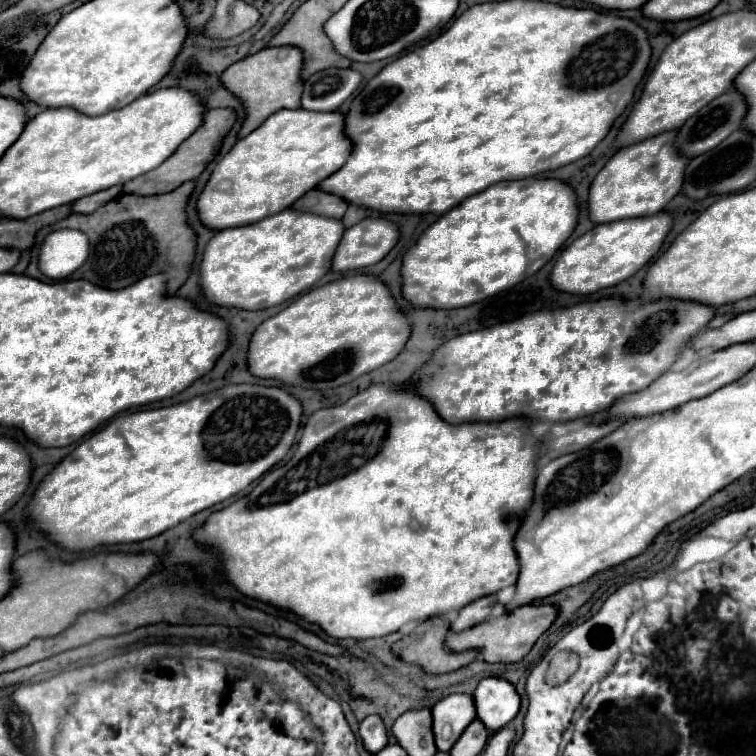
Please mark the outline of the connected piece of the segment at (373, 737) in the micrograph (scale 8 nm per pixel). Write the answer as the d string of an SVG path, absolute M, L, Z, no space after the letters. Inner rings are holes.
M370 715L360 723L360 737L364 741L364 747L370 753L378 753L380 749L386 747L388 743L388 735L386 735L386 727L384 721L378 715Z

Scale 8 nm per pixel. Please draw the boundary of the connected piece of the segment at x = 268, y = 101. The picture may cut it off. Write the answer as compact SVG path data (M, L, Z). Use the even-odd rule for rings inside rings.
M284 45L284 47L264 47L262 51L248 55L234 65L230 65L222 73L222 83L228 91L244 101L246 107L246 121L238 133L238 137L246 137L258 125L262 125L272 113L280 109L296 109L300 107L300 97L304 89L304 81L300 77L304 63L304 53L298 47Z

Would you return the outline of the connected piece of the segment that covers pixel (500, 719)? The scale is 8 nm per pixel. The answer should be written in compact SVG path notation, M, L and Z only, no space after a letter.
M500 677L482 679L474 691L474 701L478 719L492 731L508 725L520 709L520 697L514 685Z

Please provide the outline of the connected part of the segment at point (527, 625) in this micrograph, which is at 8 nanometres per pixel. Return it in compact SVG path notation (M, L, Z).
M520 605L510 613L502 613L496 619L484 621L460 633L450 633L446 637L446 645L452 651L466 651L466 649L480 649L482 659L488 663L514 663L520 661L536 643L536 639L554 623L558 617L558 605Z

